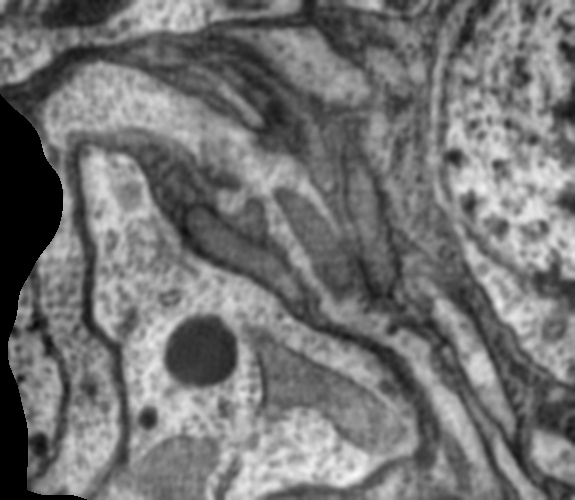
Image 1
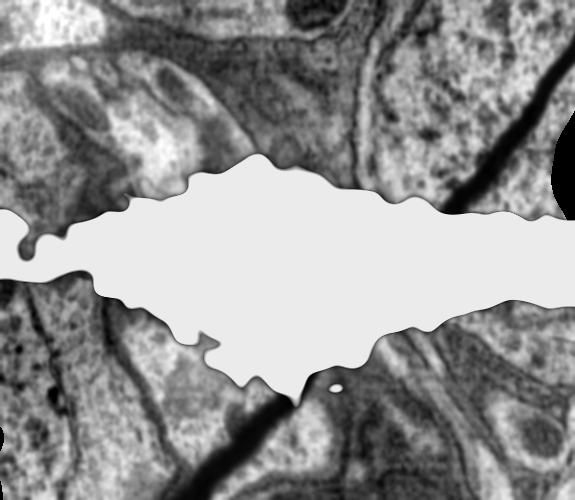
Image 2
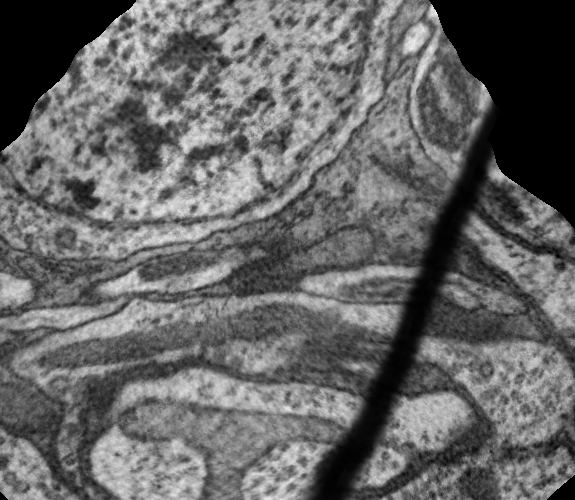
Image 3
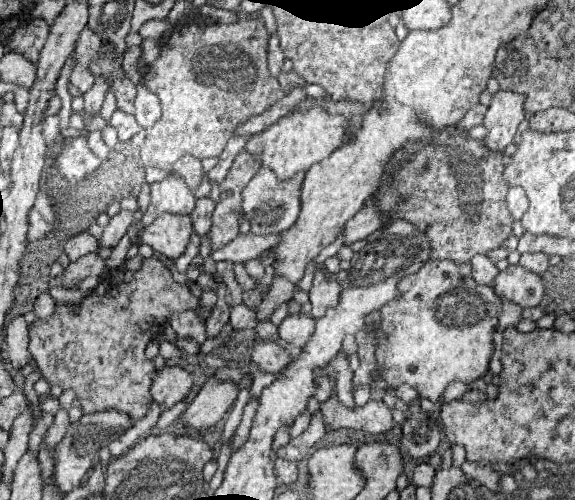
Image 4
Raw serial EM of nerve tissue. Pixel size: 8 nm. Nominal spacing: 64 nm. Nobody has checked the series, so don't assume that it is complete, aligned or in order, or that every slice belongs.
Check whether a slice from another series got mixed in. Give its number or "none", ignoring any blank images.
4

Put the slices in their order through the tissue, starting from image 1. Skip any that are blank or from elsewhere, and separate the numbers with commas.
1, 3, 2

